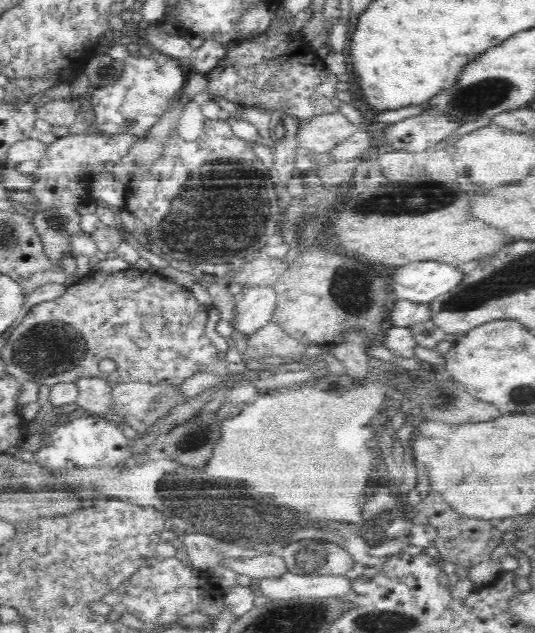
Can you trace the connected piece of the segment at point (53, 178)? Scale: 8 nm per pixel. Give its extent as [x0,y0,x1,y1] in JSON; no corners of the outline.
[31,132,142,259]

